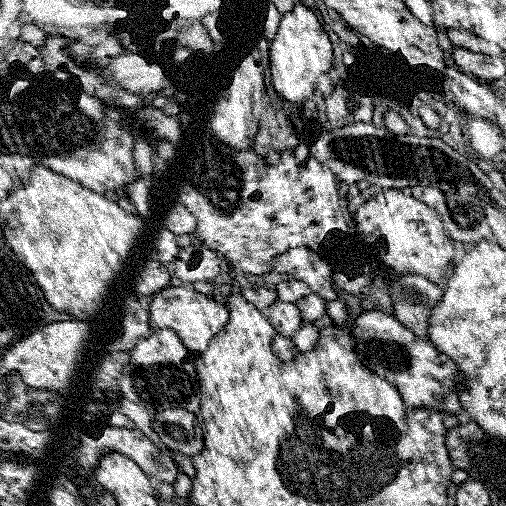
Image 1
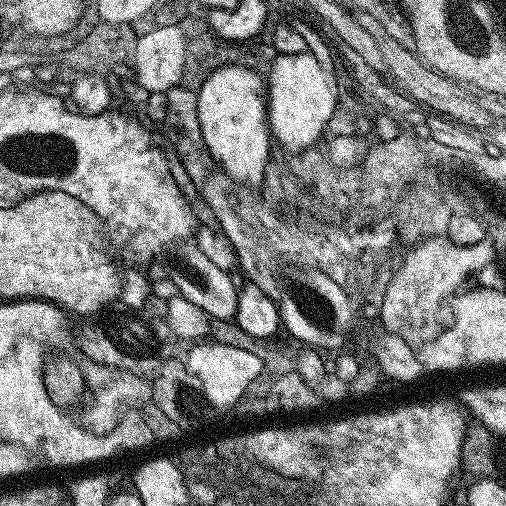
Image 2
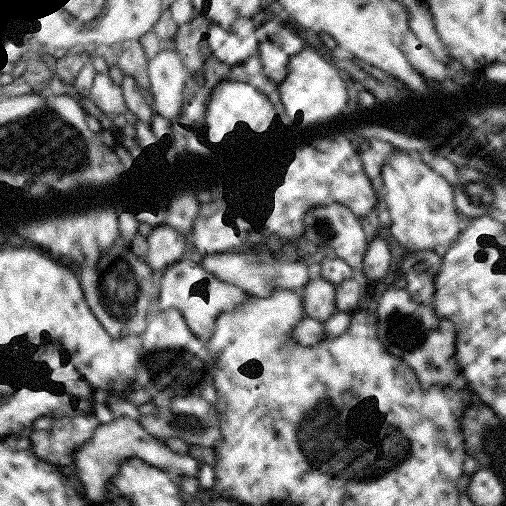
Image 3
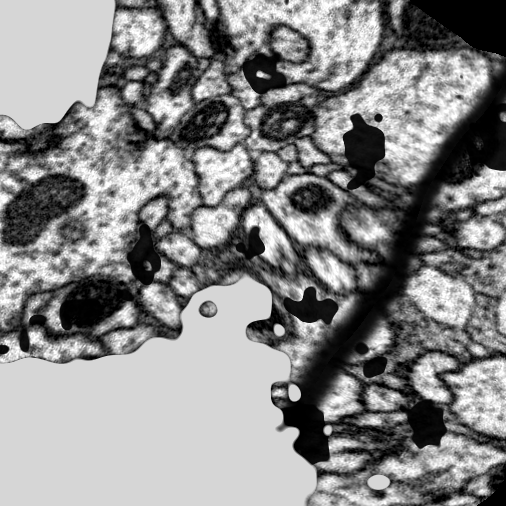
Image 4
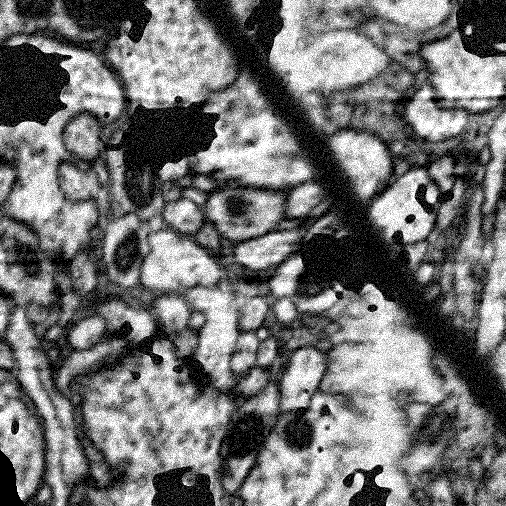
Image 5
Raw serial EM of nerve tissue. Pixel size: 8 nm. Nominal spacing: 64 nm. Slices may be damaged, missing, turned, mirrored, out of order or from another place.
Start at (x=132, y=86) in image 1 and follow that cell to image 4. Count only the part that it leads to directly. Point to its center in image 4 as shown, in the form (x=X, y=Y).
(x=480, y=233)

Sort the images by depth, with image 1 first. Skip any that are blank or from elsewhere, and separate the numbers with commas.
1, 3, 4, 2, 5

